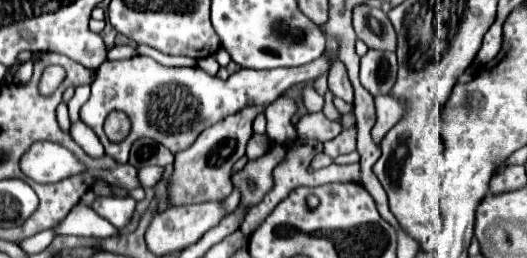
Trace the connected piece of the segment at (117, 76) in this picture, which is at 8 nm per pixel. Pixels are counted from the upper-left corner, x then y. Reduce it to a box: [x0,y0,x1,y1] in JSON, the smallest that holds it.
[80,48,338,164]

